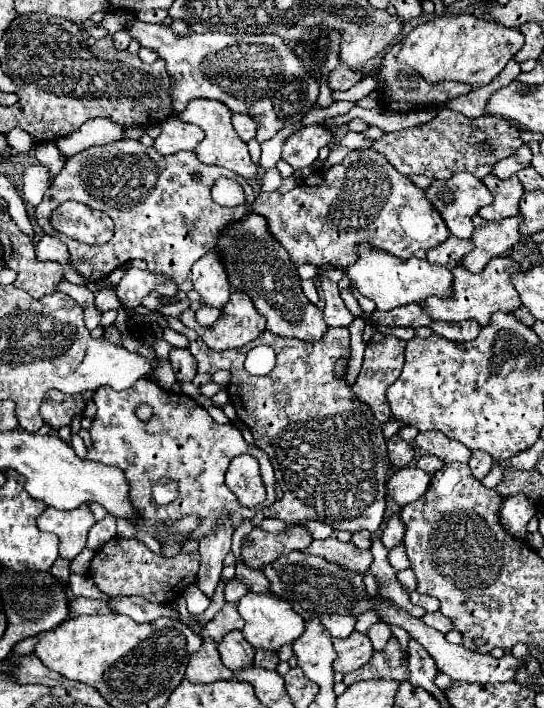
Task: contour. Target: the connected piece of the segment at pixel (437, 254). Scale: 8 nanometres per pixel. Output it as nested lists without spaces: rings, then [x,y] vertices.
[[[454,235],[448,237],[448,241],[440,243],[436,249],[426,251],[426,259],[430,263],[438,263],[444,267],[454,267],[468,251],[472,251],[472,243],[468,239],[456,239]]]

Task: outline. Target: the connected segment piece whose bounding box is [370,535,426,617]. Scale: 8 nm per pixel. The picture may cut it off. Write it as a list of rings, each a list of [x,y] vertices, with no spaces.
[[[378,535],[372,539],[370,551],[374,555],[374,563],[370,567],[370,575],[374,575],[374,579],[378,581],[378,595],[382,599],[394,603],[396,607],[404,609],[408,615],[424,617],[426,611],[422,611],[420,607],[410,603],[409,593],[404,585],[398,581],[396,571],[392,569],[392,565],[388,565],[388,549],[384,549],[384,545],[382,545]]]

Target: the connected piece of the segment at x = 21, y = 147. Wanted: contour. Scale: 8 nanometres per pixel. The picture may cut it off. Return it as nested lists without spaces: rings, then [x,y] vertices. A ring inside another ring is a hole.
[[[12,129],[6,137],[8,137],[8,143],[14,149],[14,153],[28,153],[34,149],[34,141],[24,129]]]

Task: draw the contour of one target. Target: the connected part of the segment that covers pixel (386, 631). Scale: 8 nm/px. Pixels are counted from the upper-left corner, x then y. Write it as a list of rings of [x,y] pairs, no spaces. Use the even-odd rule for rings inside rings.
[[[378,621],[378,623],[374,623],[370,629],[368,629],[368,639],[372,641],[372,645],[374,645],[374,649],[378,651],[388,639],[390,639],[390,627],[386,625],[386,623],[382,623],[382,621]]]

